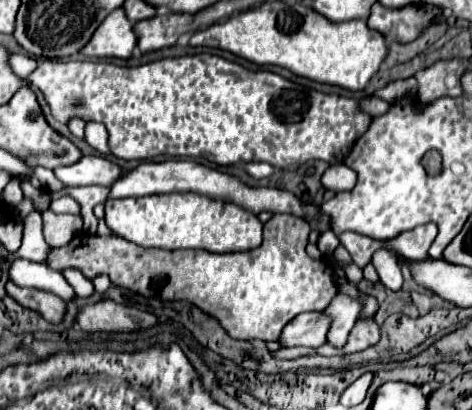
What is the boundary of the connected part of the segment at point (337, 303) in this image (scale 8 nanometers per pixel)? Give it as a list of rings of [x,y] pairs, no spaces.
[[[338,292],[334,299],[329,302],[329,308],[325,308],[323,312],[327,316],[331,316],[333,324],[329,328],[329,336],[327,342],[335,348],[343,348],[349,332],[353,330],[355,322],[363,316],[363,307],[374,307],[374,316],[378,310],[377,300],[367,294],[361,293],[358,300]]]

